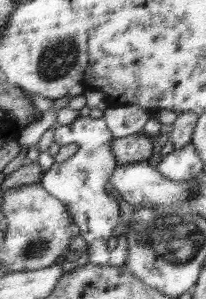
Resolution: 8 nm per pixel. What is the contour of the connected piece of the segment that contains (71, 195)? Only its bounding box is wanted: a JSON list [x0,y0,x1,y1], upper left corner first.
[42,117,126,266]

